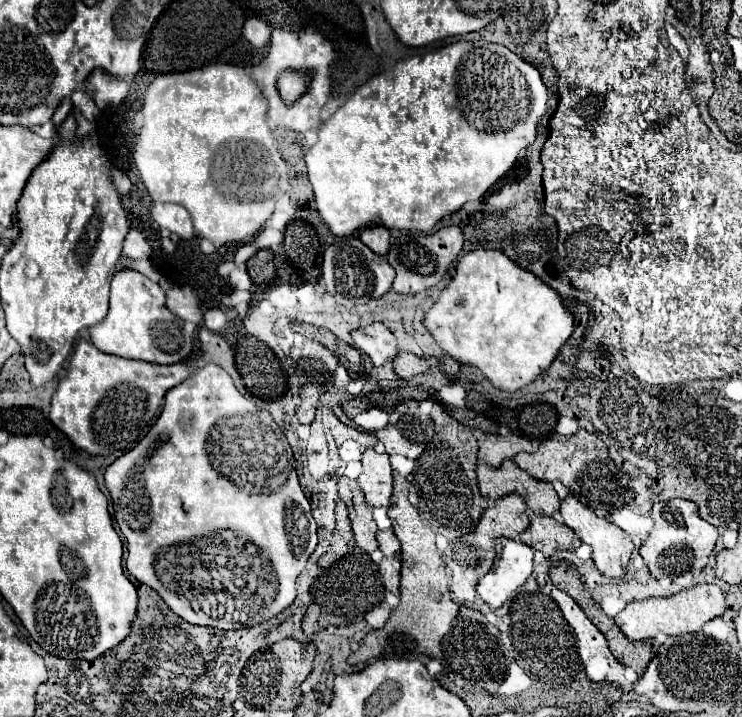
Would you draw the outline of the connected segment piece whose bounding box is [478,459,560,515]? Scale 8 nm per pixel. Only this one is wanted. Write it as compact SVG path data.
M510 459L498 469L480 461L478 485L482 495L492 501L510 493L522 495L534 515L554 515L560 509L560 499L554 487L550 483L536 481Z

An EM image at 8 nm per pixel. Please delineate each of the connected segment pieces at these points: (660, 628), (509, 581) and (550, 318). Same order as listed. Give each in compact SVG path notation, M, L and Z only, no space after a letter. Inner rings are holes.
M700 583L700 585L694 585L692 589L684 589L684 591L676 593L674 597L634 601L616 617L616 625L632 641L642 641L642 639L654 637L656 633L666 633L666 635L696 633L704 627L706 621L710 621L714 617L720 617L724 611L726 611L726 601L724 601L724 595L722 595L720 587Z
M498 541L498 557L494 567L484 575L476 587L478 595L490 607L502 607L504 601L522 587L532 575L532 549L522 541Z
M478 249L458 261L450 285L442 289L436 303L424 313L422 323L446 355L462 365L480 369L494 387L514 393L536 381L558 357L562 345L574 331L574 313L564 307L562 297L552 287L534 273L514 265L508 255L498 249Z

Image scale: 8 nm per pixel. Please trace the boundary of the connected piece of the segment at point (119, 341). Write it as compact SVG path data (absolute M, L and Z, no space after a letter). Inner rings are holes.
M118 271L114 275L108 315L90 327L90 337L104 353L160 365L184 361L192 351L192 337L184 335L184 321L166 309L160 285L138 271Z

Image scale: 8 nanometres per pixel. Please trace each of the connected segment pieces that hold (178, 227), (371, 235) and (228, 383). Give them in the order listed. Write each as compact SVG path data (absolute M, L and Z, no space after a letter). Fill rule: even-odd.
M154 203L152 217L160 227L168 229L170 233L176 233L184 241L192 241L196 237L192 221L190 221L190 215L182 205Z
M366 227L360 233L360 239L378 255L386 255L386 251L390 249L390 233L386 227Z
M208 363L200 369L194 371L192 377L176 385L166 393L166 403L162 407L160 417L148 431L148 435L128 453L118 457L108 469L106 469L106 489L112 495L112 505L114 505L114 517L116 523L126 537L128 545L128 557L126 557L126 569L128 573L138 579L140 583L152 587L154 591L160 593L160 597L166 601L166 605L180 615L184 621L192 625L202 625L202 627L214 627L214 629L244 629L244 627L254 627L258 623L264 623L272 617L276 617L280 611L290 607L296 599L296 579L304 571L308 557L314 553L314 547L318 543L316 537L316 521L310 513L310 501L302 493L302 487L298 483L298 475L292 469L294 457L292 449L282 433L282 429L276 425L270 413L258 409L250 399L246 399L236 385L232 383L232 377L218 365ZM288 471L288 477L282 485L274 485L274 477L280 473Z

